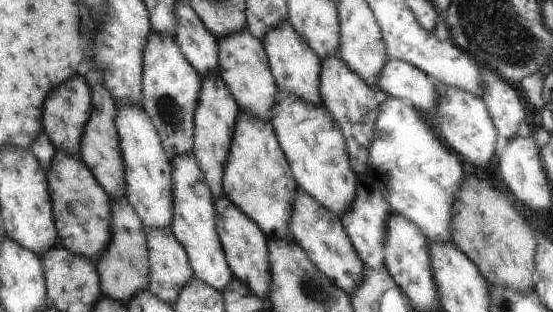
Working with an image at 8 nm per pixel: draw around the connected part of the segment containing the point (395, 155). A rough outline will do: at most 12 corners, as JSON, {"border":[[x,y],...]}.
{"border":[[388,96],[361,184],[450,240],[464,174],[418,109]]}

